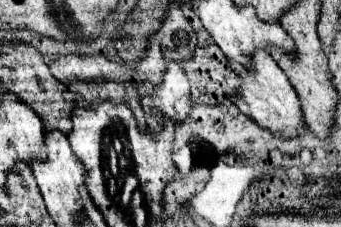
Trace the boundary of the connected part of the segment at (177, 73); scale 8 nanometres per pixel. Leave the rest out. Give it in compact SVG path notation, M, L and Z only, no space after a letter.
M168 62L168 70L164 74L162 84L154 88L152 96L142 98L142 108L144 112L156 108L158 112L164 112L164 116L170 118L174 124L178 124L188 118L190 106L192 106L190 82L180 64Z

